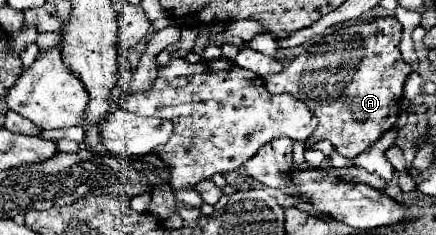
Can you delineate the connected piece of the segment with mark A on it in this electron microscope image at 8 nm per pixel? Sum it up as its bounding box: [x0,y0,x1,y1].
[303,18,411,158]

